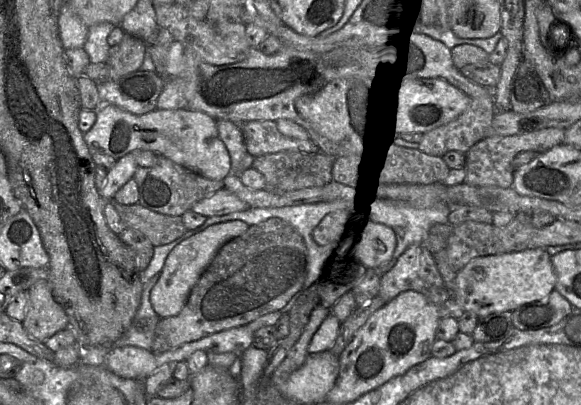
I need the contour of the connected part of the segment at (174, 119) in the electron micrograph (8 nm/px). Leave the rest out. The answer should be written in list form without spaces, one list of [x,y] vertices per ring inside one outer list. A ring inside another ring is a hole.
[[[102,104],[96,111],[95,124],[84,133],[91,153],[103,153],[118,160],[136,150],[149,150],[209,179],[223,180],[232,173],[228,150],[216,127],[217,120],[206,113],[185,108],[156,109],[136,115],[112,104]]]

